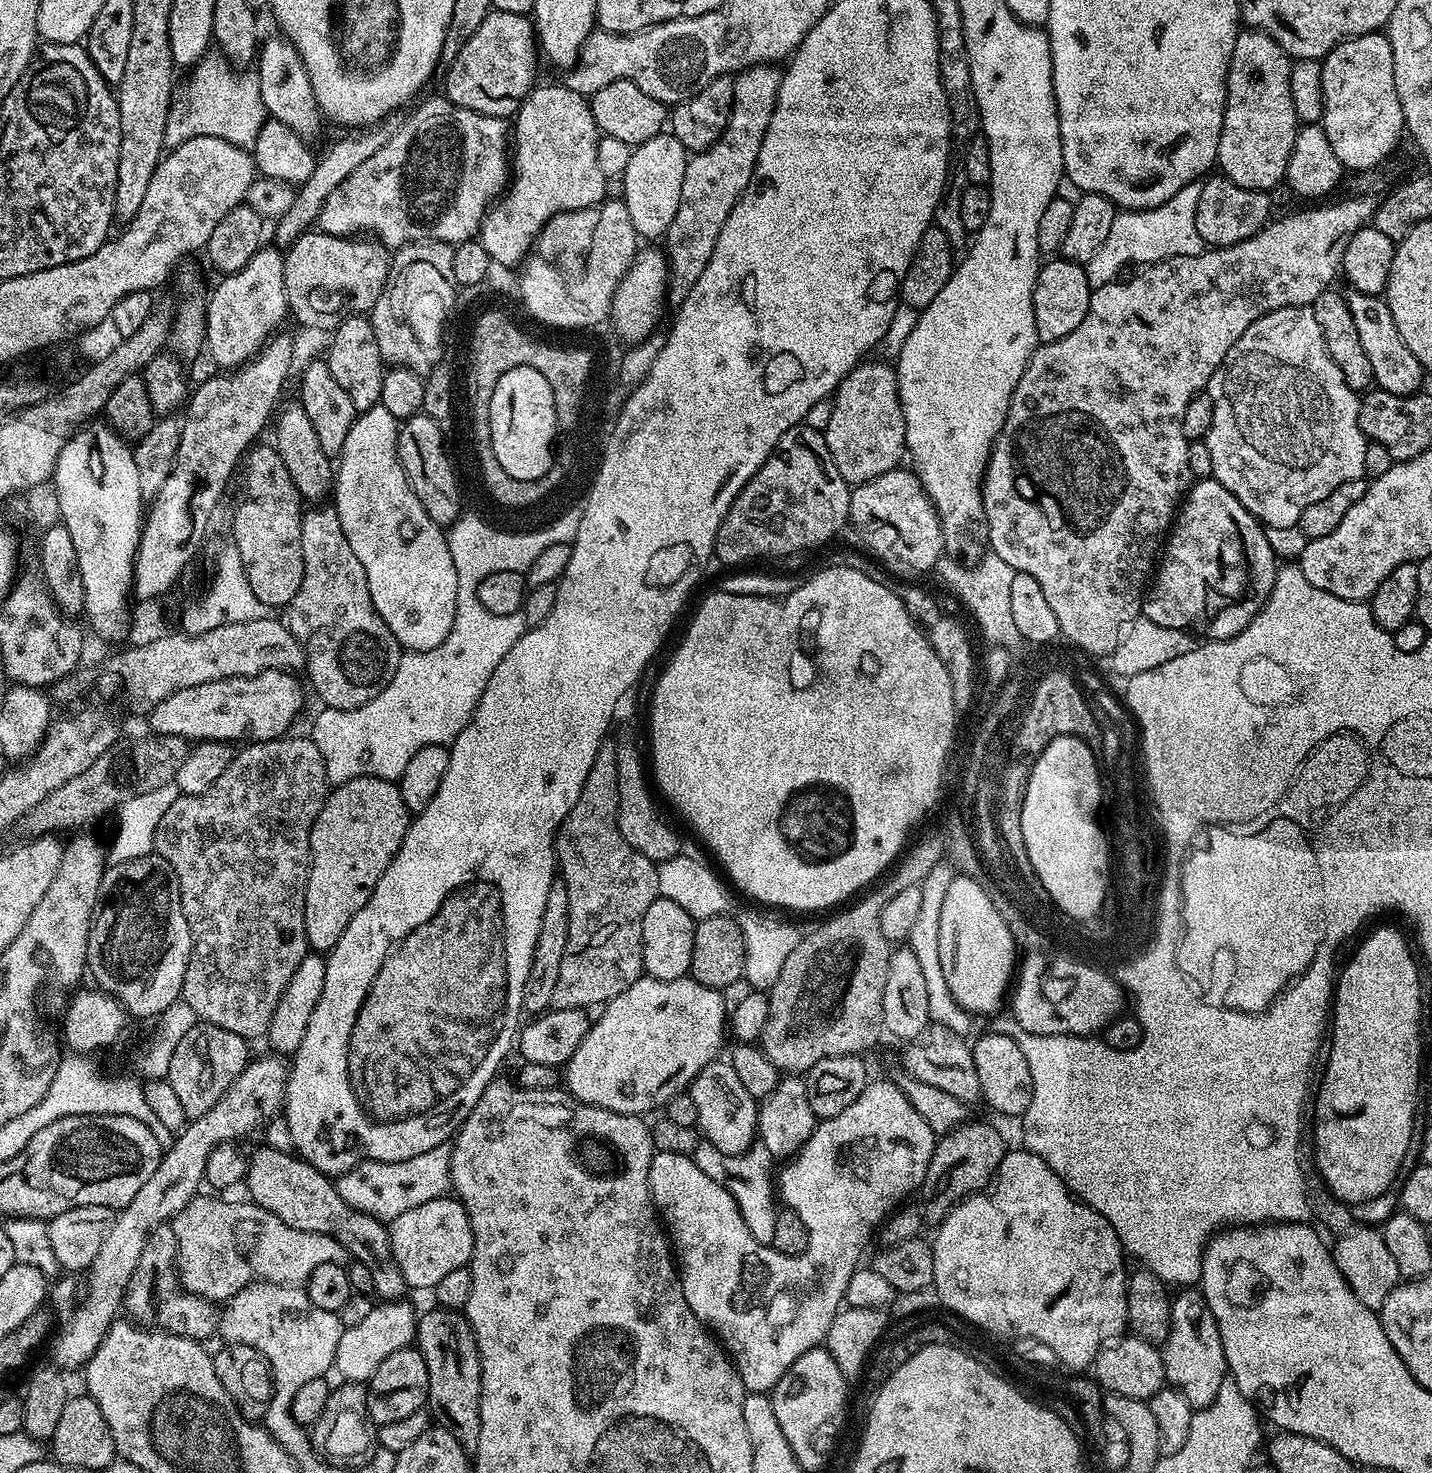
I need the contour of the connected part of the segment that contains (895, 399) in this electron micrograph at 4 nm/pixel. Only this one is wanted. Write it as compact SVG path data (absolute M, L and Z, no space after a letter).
M868 358L857 364L836 388L831 397L830 422L822 430L826 446L834 458L834 466L838 466L838 474L842 474L842 478L850 486L870 482L870 478L878 478L878 474L886 474L901 467L906 456L906 418L902 414L902 402L896 385L896 369L891 363L883 364L880 360L872 359Z

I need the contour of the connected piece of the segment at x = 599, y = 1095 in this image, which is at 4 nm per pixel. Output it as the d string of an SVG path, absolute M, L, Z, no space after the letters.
M643 975L618 998L603 1005L600 1017L591 1021L586 1038L574 1050L562 1068L562 1080L566 1090L575 1100L595 1104L598 1108L614 1110L618 1114L643 1117L644 1112L663 1109L670 1098L685 1091L692 1079L708 1064L717 1059L726 1036L725 993L692 979L691 975L673 980L659 980Z

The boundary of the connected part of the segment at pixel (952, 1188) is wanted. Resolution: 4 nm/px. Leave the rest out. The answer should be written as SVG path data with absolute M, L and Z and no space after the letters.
M957 1124L952 1131L939 1137L936 1149L930 1158L926 1178L922 1185L924 1204L922 1215L925 1221L939 1222L961 1200L989 1187L996 1175L996 1167L1002 1162L1006 1151L1004 1136L992 1124Z

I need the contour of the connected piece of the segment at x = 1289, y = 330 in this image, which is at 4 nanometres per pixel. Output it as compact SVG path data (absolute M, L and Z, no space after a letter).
M1311 307L1283 308L1258 318L1258 322L1254 322L1250 326L1250 330L1246 330L1246 334L1242 334L1242 338L1238 338L1238 342L1234 342L1234 346L1230 346L1230 350L1224 355L1224 360L1218 366L1218 370L1210 378L1206 390L1214 402L1214 422L1206 437L1210 450L1212 476L1222 486L1226 486L1226 490L1230 490L1230 494L1234 494L1234 498L1238 498L1238 502L1242 502L1244 509L1261 524L1297 526L1302 518L1302 510L1306 510L1306 506L1311 506L1312 503L1326 498L1326 494L1338 490L1338 486L1342 486L1342 482L1365 479L1366 446L1370 441L1365 436L1362 426L1358 426L1361 397L1353 388L1346 386L1346 378L1342 378L1342 370L1338 370L1338 366L1334 366L1334 358L1330 358L1330 354L1326 350L1322 329L1319 328L1318 318L1314 318Z

